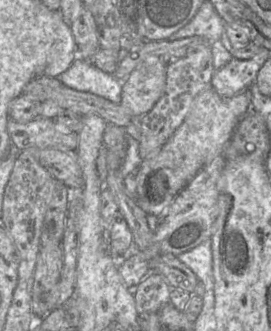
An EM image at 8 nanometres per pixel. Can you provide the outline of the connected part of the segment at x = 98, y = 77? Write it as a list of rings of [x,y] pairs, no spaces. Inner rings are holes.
[[[82,58],[75,59],[57,78],[74,90],[89,92],[116,104],[121,101],[123,81],[116,79],[113,74],[101,71]]]

